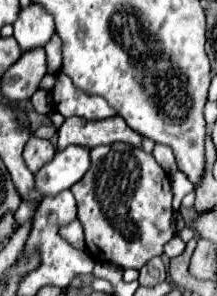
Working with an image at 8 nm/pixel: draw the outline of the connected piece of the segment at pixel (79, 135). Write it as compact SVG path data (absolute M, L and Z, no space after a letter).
M110 116L106 120L94 120L86 122L82 118L68 118L58 128L58 150L64 150L70 144L80 146L100 146L100 144L114 144L114 142L126 142L132 146L140 146L142 138L140 134L128 130L124 118Z

